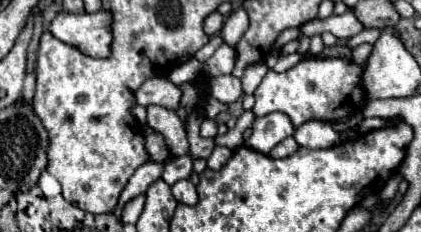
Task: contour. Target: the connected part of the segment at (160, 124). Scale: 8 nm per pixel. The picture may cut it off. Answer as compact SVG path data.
M151 104L147 108L147 126L151 126L155 132L163 134L171 156L183 156L189 152L185 126L181 124L181 120L175 112L169 112L167 108Z

